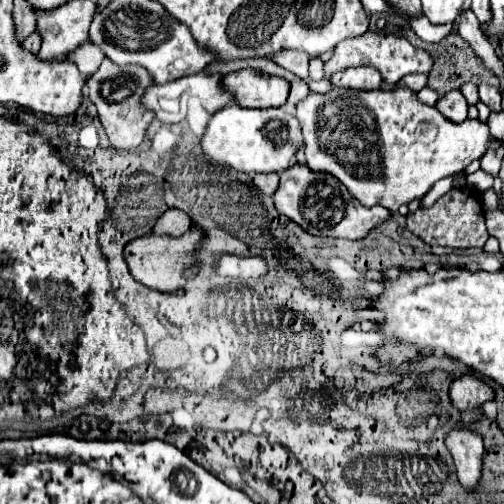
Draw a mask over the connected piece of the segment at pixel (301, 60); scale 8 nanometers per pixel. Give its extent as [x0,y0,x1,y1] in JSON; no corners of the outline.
[270,52,310,82]

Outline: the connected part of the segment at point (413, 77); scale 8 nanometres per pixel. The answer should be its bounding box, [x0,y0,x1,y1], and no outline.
[394,74,428,92]

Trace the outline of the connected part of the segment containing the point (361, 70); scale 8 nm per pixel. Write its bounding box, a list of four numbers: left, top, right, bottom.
[330,66,384,90]

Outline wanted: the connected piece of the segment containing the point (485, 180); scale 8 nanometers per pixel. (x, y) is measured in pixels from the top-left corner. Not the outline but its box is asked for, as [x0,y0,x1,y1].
[466,170,492,192]

